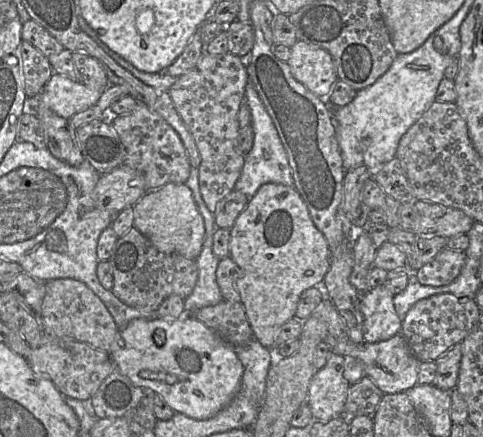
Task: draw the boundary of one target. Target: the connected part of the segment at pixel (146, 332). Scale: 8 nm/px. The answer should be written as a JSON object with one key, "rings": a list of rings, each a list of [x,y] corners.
{"rings":[[[188,315],[178,319],[132,320],[119,330],[110,357],[114,368],[134,386],[153,390],[175,413],[197,420],[211,418],[231,402],[244,371],[235,348]]]}

